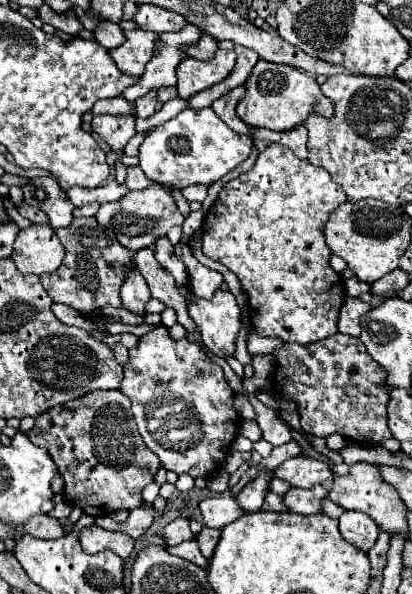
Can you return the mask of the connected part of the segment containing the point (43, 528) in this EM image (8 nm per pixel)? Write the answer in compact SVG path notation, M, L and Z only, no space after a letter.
M34 516L30 522L26 522L26 532L34 534L36 538L46 538L46 540L62 538L66 534L60 520L52 516Z

